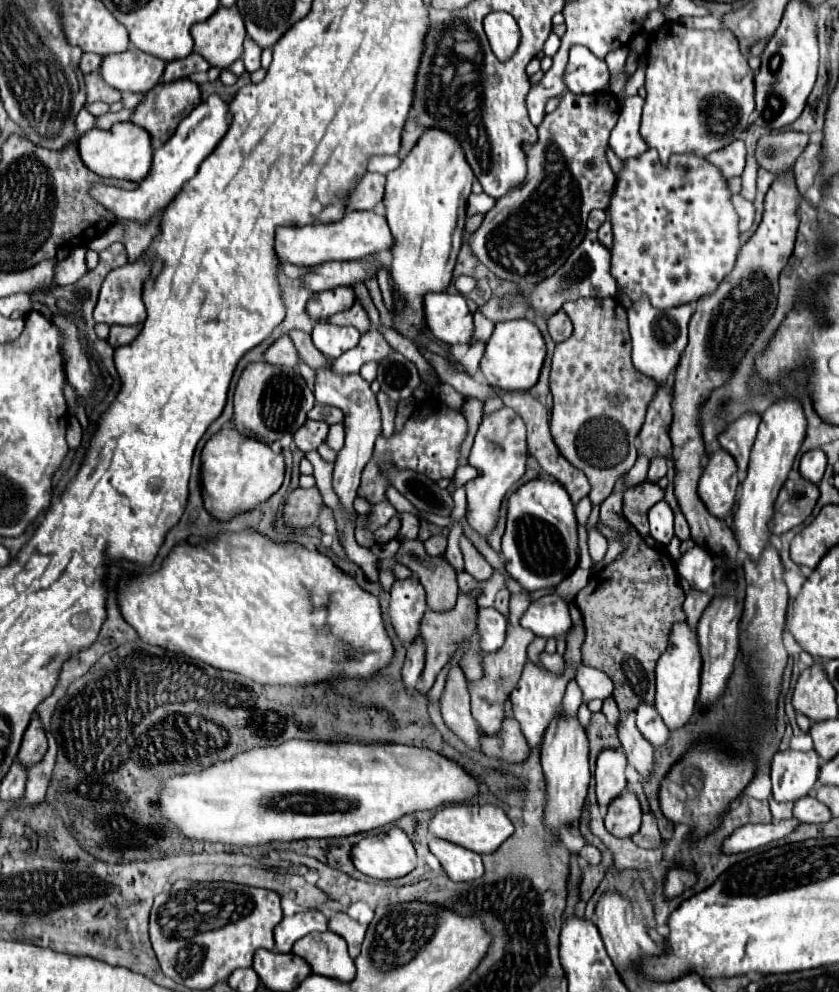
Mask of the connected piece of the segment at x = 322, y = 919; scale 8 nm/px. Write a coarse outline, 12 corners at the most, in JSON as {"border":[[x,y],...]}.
{"border":[[319,910],[283,918],[275,930],[279,952],[309,932],[325,932],[327,916]]}

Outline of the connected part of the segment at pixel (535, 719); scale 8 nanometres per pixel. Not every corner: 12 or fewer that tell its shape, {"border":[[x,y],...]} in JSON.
{"border":[[583,626],[567,640],[563,676],[527,664],[511,692],[513,716],[531,748],[563,710],[581,660]]}

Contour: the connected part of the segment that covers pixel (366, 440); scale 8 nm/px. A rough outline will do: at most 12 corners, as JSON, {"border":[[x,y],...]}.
{"border":[[315,372],[315,400],[343,410],[333,490],[343,518],[381,434],[375,394],[359,374]]}

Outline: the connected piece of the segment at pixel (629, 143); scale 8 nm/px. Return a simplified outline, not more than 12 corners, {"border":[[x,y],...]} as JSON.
{"border":[[641,96],[625,98],[609,146],[621,162],[647,150]]}

